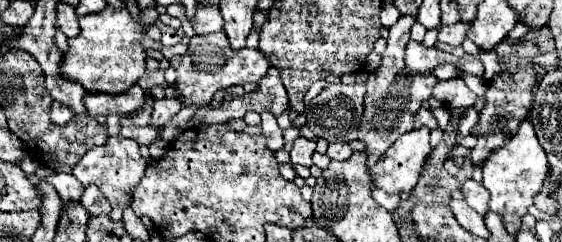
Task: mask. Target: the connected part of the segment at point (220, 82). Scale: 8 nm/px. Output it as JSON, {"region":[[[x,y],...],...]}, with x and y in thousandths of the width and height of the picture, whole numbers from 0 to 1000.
{"region":[[[381,132],[370,149],[345,149],[338,165],[335,215],[327,231],[302,240],[302,273],[313,289],[317,322],[310,339],[313,405],[324,438],[370,438],[377,397],[388,372],[399,372],[413,347],[434,355],[441,339],[459,339],[473,314],[480,264],[470,248],[470,223],[448,198],[431,198],[427,215],[413,215],[406,157],[399,132]]]}

